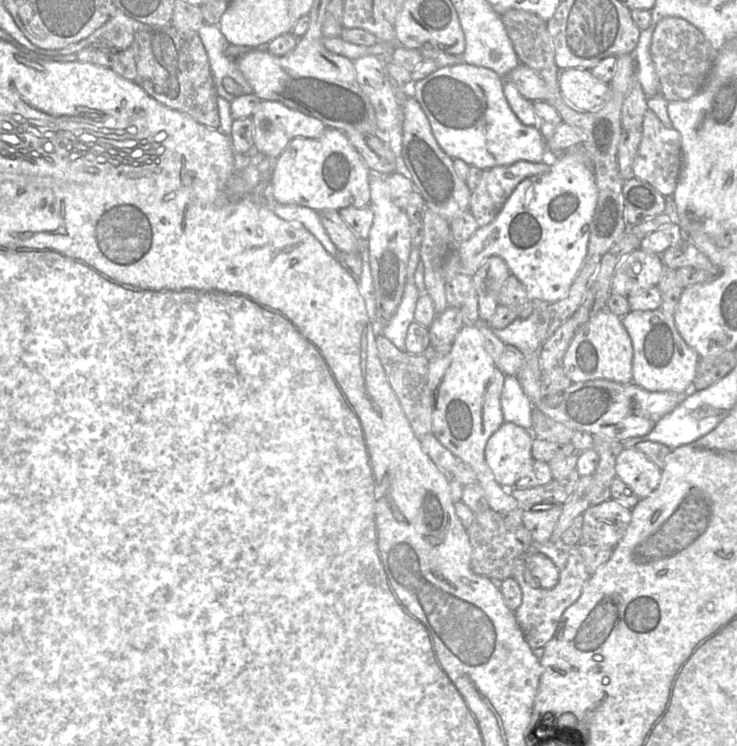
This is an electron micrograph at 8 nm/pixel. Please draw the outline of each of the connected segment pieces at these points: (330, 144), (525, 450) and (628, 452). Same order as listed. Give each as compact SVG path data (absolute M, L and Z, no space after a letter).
M328 128L317 138L290 141L275 160L269 195L281 204L294 204L317 212L347 207L367 207L370 203L371 170L345 132Z
M504 422L494 432L485 447L485 460L492 470L496 481L506 487L514 488L515 484L532 471L535 460L532 456L532 444L535 437L531 430L510 422Z
M635 448L624 449L616 459L616 477L640 498L648 497L658 487L662 468Z

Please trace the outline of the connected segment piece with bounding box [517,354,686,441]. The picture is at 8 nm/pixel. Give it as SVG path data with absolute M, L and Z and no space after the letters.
M538 354L527 357L517 377L525 394L535 407L551 419L576 431L587 432L616 441L647 435L656 423L676 408L686 394L647 391L633 382L622 384L606 379L572 383L567 389L551 397L544 397L543 372Z

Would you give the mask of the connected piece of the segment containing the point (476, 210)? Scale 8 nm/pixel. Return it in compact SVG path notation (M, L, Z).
M454 159L454 169L461 179L463 179L470 189L470 204L468 213L476 220L481 228L492 222L504 204L511 196L515 188L526 178L547 173L550 165L543 162L519 161L508 166L498 166L492 168L471 168L463 160Z

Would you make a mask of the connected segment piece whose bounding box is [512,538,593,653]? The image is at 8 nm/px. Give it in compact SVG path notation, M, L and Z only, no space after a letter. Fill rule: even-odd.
M560 538L539 544L532 543L529 549L517 557L514 562L512 578L519 584L522 592L521 604L514 613L527 643L536 653L540 653L555 636L565 610L577 601L584 585L593 574L588 571L583 560L580 552L582 546L585 544L580 542L574 545L565 544ZM538 553L549 557L559 570L559 581L551 589L533 587L525 578L527 557Z

